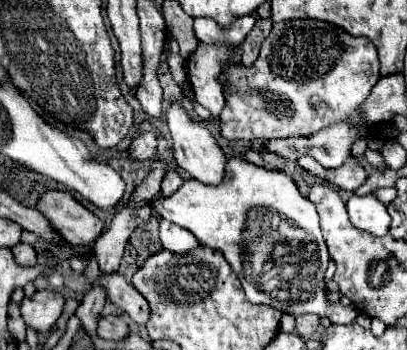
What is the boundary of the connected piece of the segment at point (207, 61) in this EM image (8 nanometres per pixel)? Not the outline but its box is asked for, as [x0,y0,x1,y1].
[187,43,229,119]

